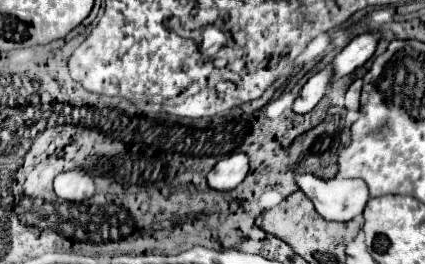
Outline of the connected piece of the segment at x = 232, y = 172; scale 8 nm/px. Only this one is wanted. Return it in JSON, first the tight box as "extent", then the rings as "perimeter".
{"extent":[208,154,248,192],"perimeter":[[[232,154],[220,160],[208,174],[208,184],[212,190],[230,192],[234,190],[248,174],[248,156],[246,154]]]}

